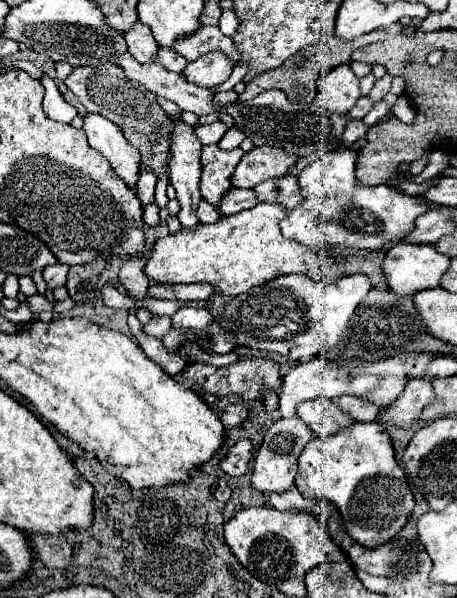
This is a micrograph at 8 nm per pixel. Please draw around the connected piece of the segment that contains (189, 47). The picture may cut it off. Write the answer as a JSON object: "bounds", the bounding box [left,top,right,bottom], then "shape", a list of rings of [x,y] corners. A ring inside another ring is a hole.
{"bounds":[172,27,238,61],"shape":[[[198,27],[198,31],[190,35],[190,39],[180,39],[178,43],[174,43],[172,49],[188,61],[194,61],[204,53],[216,51],[216,49],[222,49],[228,57],[238,61],[238,53],[234,49],[232,39],[226,37],[218,27]]]}

